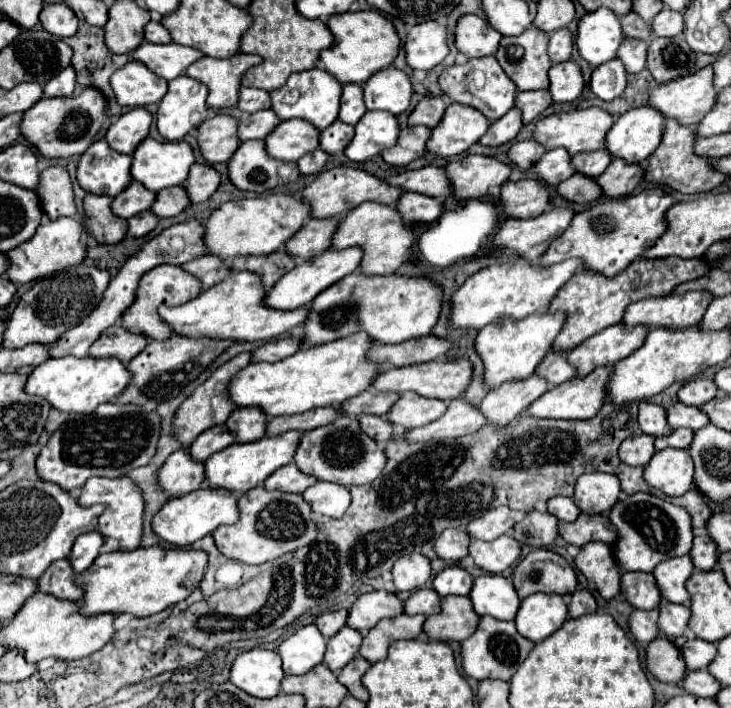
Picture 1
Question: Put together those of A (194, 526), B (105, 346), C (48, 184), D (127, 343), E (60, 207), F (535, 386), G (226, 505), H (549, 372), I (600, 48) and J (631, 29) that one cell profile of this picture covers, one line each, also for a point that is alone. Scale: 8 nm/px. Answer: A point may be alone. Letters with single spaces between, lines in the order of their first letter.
A G
B D
C E
F
H
I
J

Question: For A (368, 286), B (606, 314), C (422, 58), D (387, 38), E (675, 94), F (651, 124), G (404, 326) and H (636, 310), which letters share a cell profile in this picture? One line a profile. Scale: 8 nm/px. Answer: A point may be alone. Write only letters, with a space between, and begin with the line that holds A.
A G
B
C
D
E
F
H

